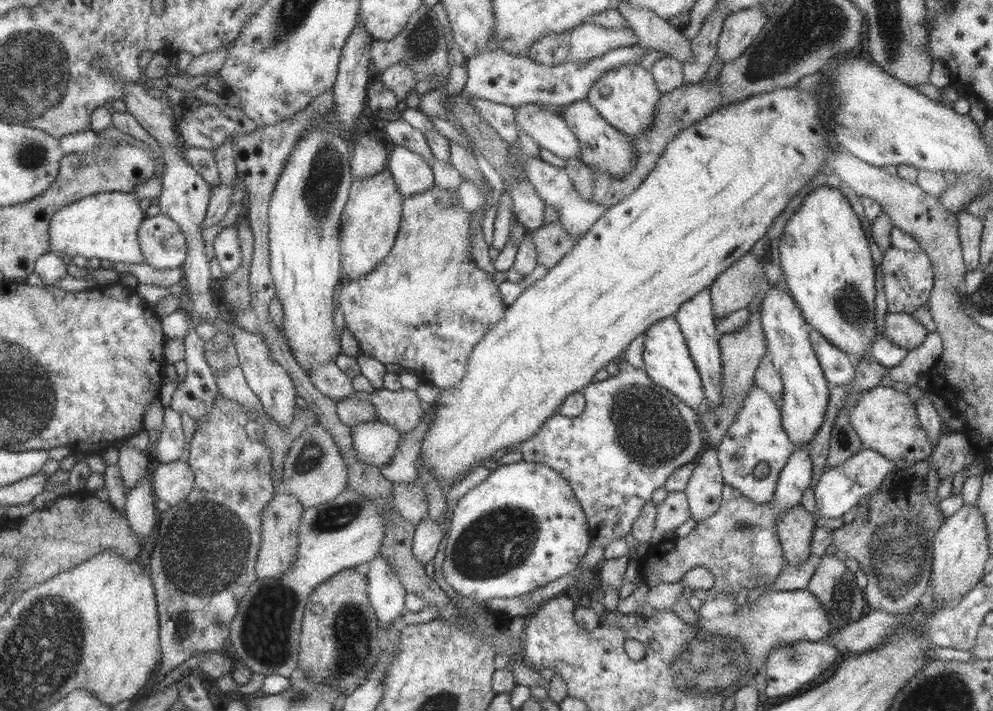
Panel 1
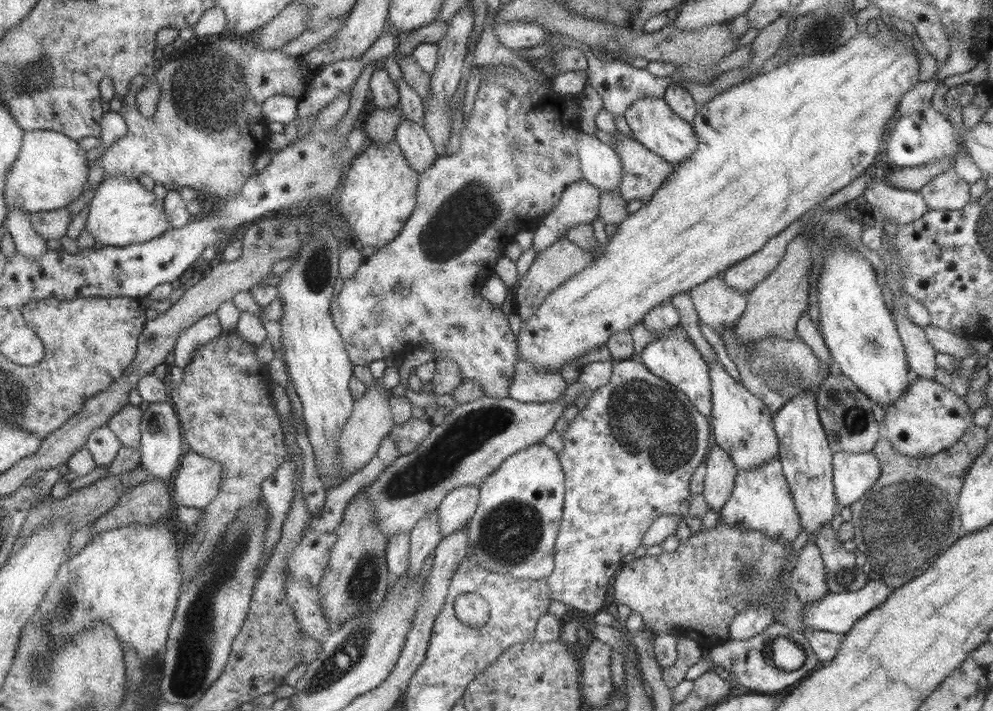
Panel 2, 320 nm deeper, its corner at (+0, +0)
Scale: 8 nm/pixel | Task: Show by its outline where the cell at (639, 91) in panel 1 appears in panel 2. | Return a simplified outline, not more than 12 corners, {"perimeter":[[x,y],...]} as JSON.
{"perimeter":[[663,98],[622,116],[633,139],[674,166],[697,148],[692,124]]}

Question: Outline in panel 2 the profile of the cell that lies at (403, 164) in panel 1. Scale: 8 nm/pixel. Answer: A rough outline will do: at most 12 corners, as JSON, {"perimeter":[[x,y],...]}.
{"perimeter":[[403,118],[395,139],[416,171],[438,149],[422,124]]}

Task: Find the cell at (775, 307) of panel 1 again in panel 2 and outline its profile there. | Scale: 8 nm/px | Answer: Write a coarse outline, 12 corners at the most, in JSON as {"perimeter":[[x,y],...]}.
{"perimeter":[[808,388],[772,415],[777,457],[813,541],[838,512],[834,452]]}

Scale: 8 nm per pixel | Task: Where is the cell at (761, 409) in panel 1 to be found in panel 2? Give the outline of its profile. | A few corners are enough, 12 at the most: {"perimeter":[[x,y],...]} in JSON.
{"perimeter":[[777,456],[737,470],[718,514],[783,546],[802,531]]}

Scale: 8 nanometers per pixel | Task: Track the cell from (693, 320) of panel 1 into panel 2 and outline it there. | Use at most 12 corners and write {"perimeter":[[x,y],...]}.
{"perimeter":[[707,363],[712,443],[749,471],[778,456],[772,414]]}

